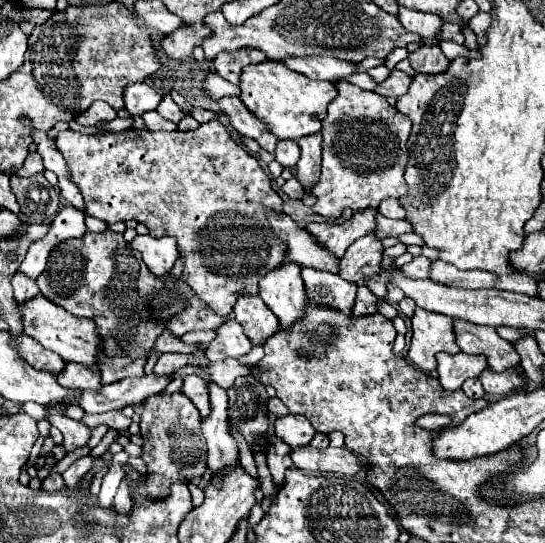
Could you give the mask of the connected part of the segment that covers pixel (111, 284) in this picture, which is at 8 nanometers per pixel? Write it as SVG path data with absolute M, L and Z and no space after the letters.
M87 232L81 238L73 238L73 240L65 240L59 246L55 246L51 250L47 268L39 274L39 278L35 280L41 294L49 300L53 300L55 304L67 308L71 314L75 316L85 316L85 318L95 318L95 324L99 328L99 336L103 338L103 350L99 352L99 370L101 370L101 380L103 384L115 384L123 378L133 378L133 376L143 376L143 366L145 366L145 358L149 348L153 348L155 338L163 332L165 326L155 324L149 316L149 298L151 294L155 294L163 284L161 278L151 274L145 266L145 262L141 260L139 252L135 252L131 248L131 244L123 238L121 232Z

